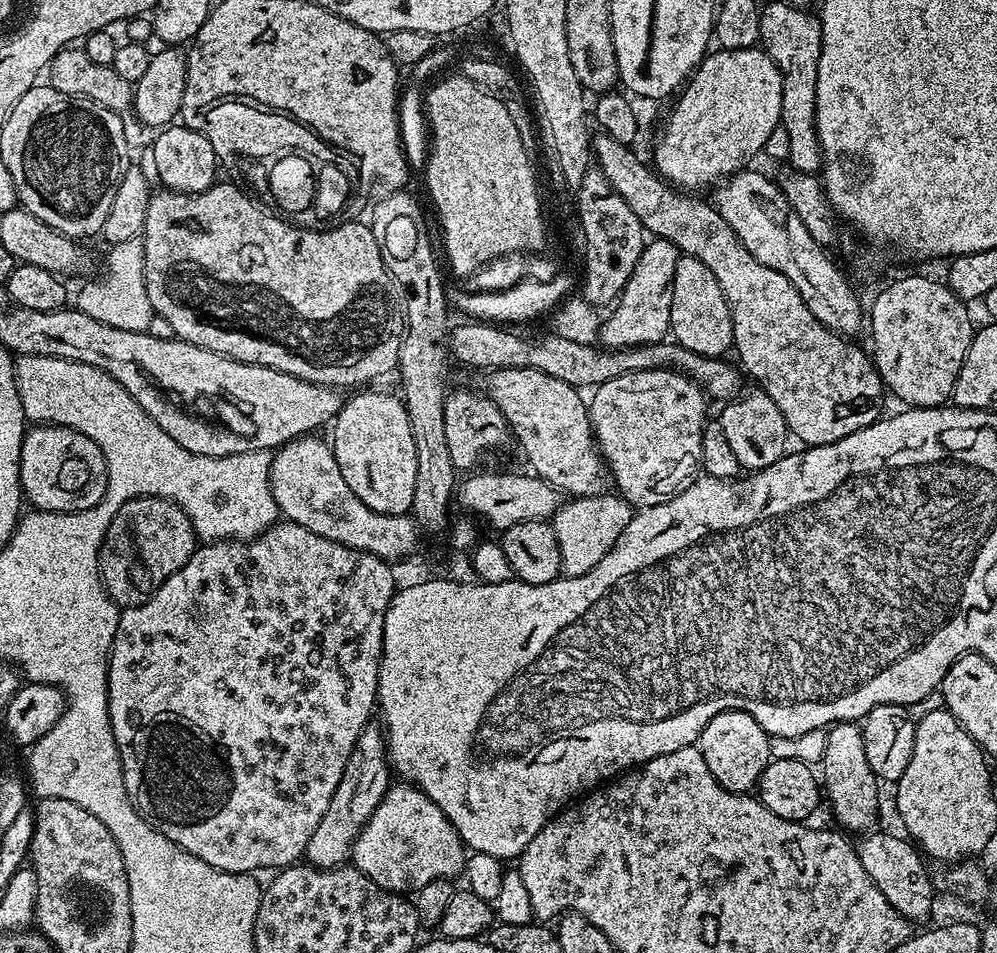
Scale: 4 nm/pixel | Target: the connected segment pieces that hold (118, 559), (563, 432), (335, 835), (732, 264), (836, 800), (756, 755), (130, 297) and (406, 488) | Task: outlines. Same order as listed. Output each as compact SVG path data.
M145 494L126 502L126 506L122 506L118 514L114 514L100 547L100 577L104 580L108 597L117 606L142 603L155 594L165 578L178 571L192 557L197 547L198 537L192 528L190 518L173 500L163 500L158 494Z
M493 368L487 373L483 391L489 400L498 406L506 418L509 429L514 430L514 440L520 443L524 456L535 475L541 476L548 484L553 484L561 494L577 498L598 496L607 493L610 488L610 473L603 456L598 451L596 438L592 434L592 419L588 417L589 405L579 391L571 388L550 374L542 374L533 368Z
M370 722L362 734L358 734L356 748L350 750L350 758L346 758L342 782L338 782L338 790L334 790L334 798L330 798L330 806L326 806L322 822L318 822L318 830L314 830L314 838L310 838L307 863L314 868L339 868L351 861L354 842L389 790L388 772L390 776L388 742L384 729L379 723Z
M603 134L593 135L592 154L595 165L604 173L604 177L622 194L626 206L638 214L638 222L642 222L645 233L655 239L666 239L672 242L680 254L698 258L714 278L718 278L718 286L722 286L722 294L730 306L730 318L734 326L732 342L735 359L745 373L748 372L757 380L759 387L768 393L768 397L782 410L782 418L786 422L789 433L796 436L804 446L833 444L843 436L854 434L875 420L881 419L880 407L884 404L886 389L880 371L872 363L872 357L864 352L849 337L832 332L814 314L810 314L810 306L802 302L802 294L794 290L790 278L778 274L778 270L770 270L770 266L762 266L746 246L730 230L730 222L718 214L711 203L699 200L699 195L685 194L673 185L665 182L651 167L648 168L632 153L633 149L622 142L614 142L614 138Z
M841 722L831 725L827 733L822 761L822 788L826 793L826 802L832 806L833 812L845 824L843 827L849 833L867 834L877 827L876 815L880 812L881 785L874 770L870 770L870 761L866 759L861 725L856 722Z
M723 712L702 730L698 747L702 758L706 758L706 766L710 766L710 774L726 790L748 794L760 783L760 775L770 763L769 735L764 727L750 714L745 712Z
M135 236L126 242L111 245L104 273L85 286L88 295L86 311L90 318L106 322L106 326L118 326L118 330L146 332L153 318L150 294L146 294L145 244L143 237Z
M372 390L349 395L340 407L330 428L333 456L350 490L354 490L370 510L382 515L407 516L414 502L414 478L418 478L410 418L399 395L368 391Z

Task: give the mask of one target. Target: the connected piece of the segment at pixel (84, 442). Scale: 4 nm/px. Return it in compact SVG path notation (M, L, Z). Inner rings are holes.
M64 425L31 427L23 438L19 470L23 497L27 501L29 499L37 511L81 512L84 509L92 509L102 500L108 485L108 463L101 454L101 448L79 429Z

